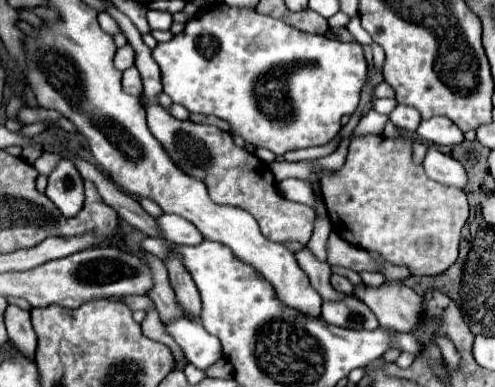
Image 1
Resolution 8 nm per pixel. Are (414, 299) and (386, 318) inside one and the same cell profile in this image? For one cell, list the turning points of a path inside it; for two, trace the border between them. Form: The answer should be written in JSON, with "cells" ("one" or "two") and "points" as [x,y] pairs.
{"cells":"one","points":[[400,302]]}

